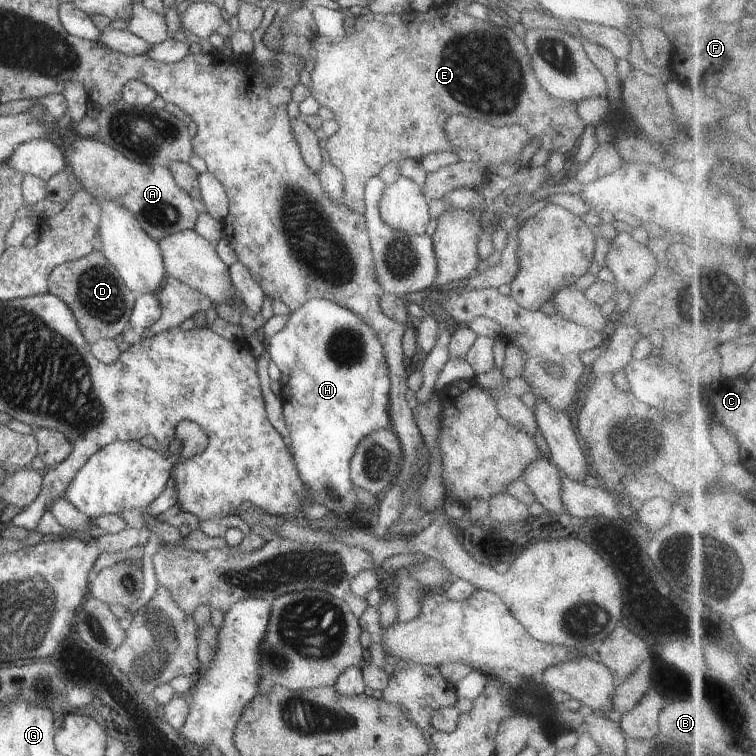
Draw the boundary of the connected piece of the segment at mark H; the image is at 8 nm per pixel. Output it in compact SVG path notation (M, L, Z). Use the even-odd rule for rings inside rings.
M312 299L302 308L289 314L286 326L266 339L271 361L278 366L282 380L283 415L290 432L292 454L300 480L306 484L314 504L328 508L330 513L347 516L362 510L350 478L350 461L362 438L374 430L392 431L390 420L390 379L384 348L378 334L364 324L356 314L328 299Z

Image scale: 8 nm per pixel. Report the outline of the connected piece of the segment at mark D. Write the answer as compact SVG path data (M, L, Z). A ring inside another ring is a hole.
M94 251L88 256L74 260L74 262L65 262L56 266L48 277L48 284L49 293L58 296L72 310L72 314L74 314L74 318L88 342L114 340L130 327L129 318L136 302L136 294L124 284L124 281L118 276L116 267L108 262L104 253Z

